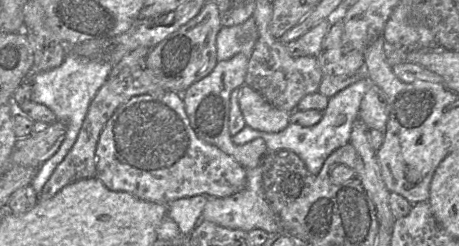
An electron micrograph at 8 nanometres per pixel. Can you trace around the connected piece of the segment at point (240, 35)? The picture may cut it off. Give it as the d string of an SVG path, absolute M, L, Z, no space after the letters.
M253 16L245 22L230 26L222 26L216 37L217 60L228 60L237 53L251 55L258 31Z

